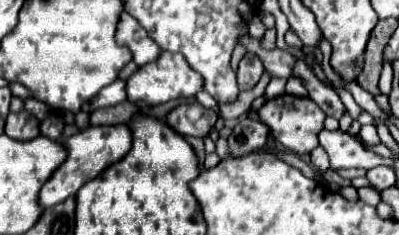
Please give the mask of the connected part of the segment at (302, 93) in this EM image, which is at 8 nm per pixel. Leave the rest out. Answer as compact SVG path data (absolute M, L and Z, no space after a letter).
M289 76L287 78L285 92L291 94L291 96L295 96L295 98L307 98L309 96L307 86L303 86L303 78L295 78L295 76Z

